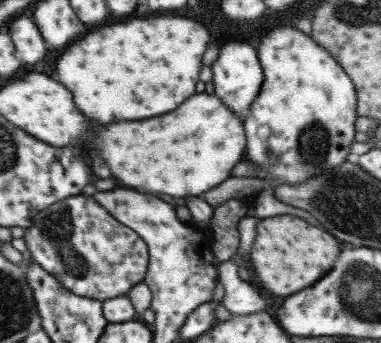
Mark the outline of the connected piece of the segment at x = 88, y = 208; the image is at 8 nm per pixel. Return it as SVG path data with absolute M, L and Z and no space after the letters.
M73 195L40 210L32 218L32 225L25 230L22 238L30 252L31 260L53 275L62 287L77 296L102 301L125 295L134 284L144 280L147 270L148 252L142 238L128 226L113 220L89 195Z

